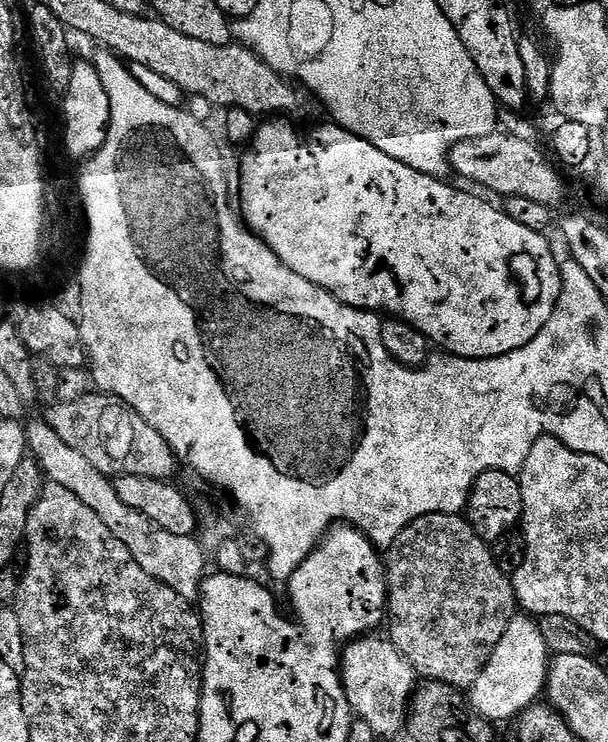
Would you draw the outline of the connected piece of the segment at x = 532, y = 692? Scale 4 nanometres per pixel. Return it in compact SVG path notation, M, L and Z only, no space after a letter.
M516 615L510 626L506 626L506 634L502 634L502 642L498 642L490 662L486 662L478 682L471 686L470 704L476 707L475 715L485 716L493 722L515 721L520 713L541 699L548 682L549 663L550 653L539 623L531 615Z

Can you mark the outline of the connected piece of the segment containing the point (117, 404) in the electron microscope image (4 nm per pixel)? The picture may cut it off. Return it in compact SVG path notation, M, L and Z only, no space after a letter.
M99 390L89 391L88 395L77 400L57 402L47 409L46 423L70 450L78 450L90 466L102 470L109 478L137 476L155 480L173 479L178 461L172 447L158 434L146 418L123 404L117 396L107 395Z

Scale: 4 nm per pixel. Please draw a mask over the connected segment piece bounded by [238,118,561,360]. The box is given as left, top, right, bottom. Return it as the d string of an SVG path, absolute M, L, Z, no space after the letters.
M272 118L267 122L261 123L256 129L256 137L247 145L244 157L240 160L240 172L238 168L238 211L247 227L255 232L260 239L266 242L266 246L270 246L270 250L274 250L274 254L282 261L287 268L294 270L294 274L302 274L302 278L306 278L306 282L314 282L314 286L318 286L322 290L326 290L330 294L334 294L334 298L338 298L344 304L349 304L352 308L363 308L365 312L374 312L377 314L387 314L389 317L397 320L404 320L410 326L414 326L422 334L426 334L429 341L433 345L436 344L437 349L443 350L450 356L461 356L467 360L489 360L490 358L498 358L502 354L510 354L514 350L518 350L522 346L526 346L535 336L540 333L542 326L546 326L546 322L550 322L550 314L554 314L554 306L560 297L560 266L561 261L556 260L556 256L552 253L552 248L548 245L548 236L542 232L534 230L526 230L526 226L518 226L518 222L514 222L514 218L510 218L499 207L496 208L492 204L487 204L484 200L479 200L476 196L471 196L468 192L459 192L456 188L451 188L450 185L444 184L443 179L427 176L418 170L414 170L410 166L406 166L402 162L398 162L394 158L390 158L390 154L382 154L382 150L378 150L370 142L366 142L361 136L350 134L346 129L340 127L335 122L327 122L321 128L316 128L309 134L308 140L304 136L299 136L290 125L287 124L287 119Z

